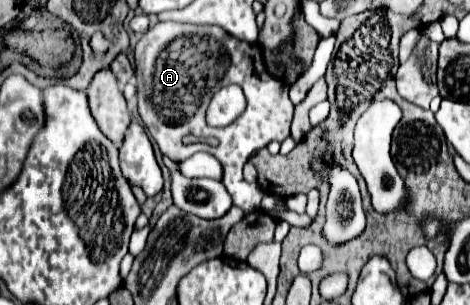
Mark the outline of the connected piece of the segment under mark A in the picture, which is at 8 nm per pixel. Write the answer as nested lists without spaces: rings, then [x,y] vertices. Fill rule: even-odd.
[[[156,23],[136,45],[136,79],[138,79],[138,113],[148,133],[158,143],[164,157],[180,163],[198,151],[208,151],[220,159],[224,167],[222,183],[230,191],[234,205],[246,213],[260,209],[264,191],[258,184],[242,179],[242,167],[272,139],[284,141],[290,133],[294,105],[288,97],[288,85],[282,85],[264,67],[258,45],[248,45],[230,37],[222,27],[188,25],[188,23]],[[236,83],[244,89],[248,107],[230,127],[208,127],[204,121],[210,99],[222,87]],[[182,137],[216,137],[218,147],[204,143],[184,145]]]

